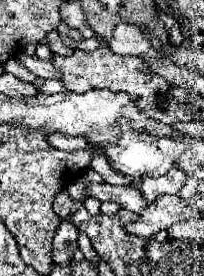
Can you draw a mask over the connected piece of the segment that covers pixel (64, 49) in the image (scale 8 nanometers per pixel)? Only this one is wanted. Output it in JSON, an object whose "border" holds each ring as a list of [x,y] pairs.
{"border":[[[50,32],[46,38],[48,38],[48,46],[50,46],[50,50],[52,50],[54,54],[70,56],[70,54],[74,52],[72,48],[68,48],[68,46],[64,46],[64,44],[62,44],[62,38],[60,38],[60,34],[58,34],[58,32]]]}

